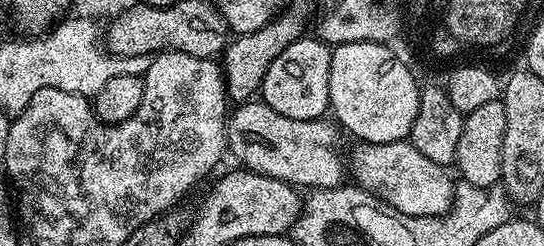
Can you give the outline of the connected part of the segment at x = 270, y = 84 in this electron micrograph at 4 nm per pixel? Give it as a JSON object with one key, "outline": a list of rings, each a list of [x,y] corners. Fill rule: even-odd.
{"outline":[[[302,37],[296,39],[267,69],[261,82],[260,98],[275,113],[283,113],[283,117],[296,119],[320,119],[330,110],[329,82],[331,81],[330,44],[322,43],[320,38]]]}

